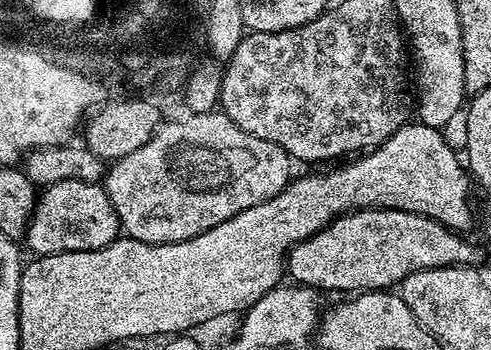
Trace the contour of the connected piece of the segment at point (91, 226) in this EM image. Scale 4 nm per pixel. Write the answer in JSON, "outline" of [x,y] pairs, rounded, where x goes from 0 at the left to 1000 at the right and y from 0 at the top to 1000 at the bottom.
{"outline":[[[122,514],[79,551],[49,691],[69,711],[71,729],[84,731],[122,720],[202,714],[228,697],[242,677],[244,649],[236,594],[228,594],[228,571],[220,571],[214,540],[202,523]]]}

